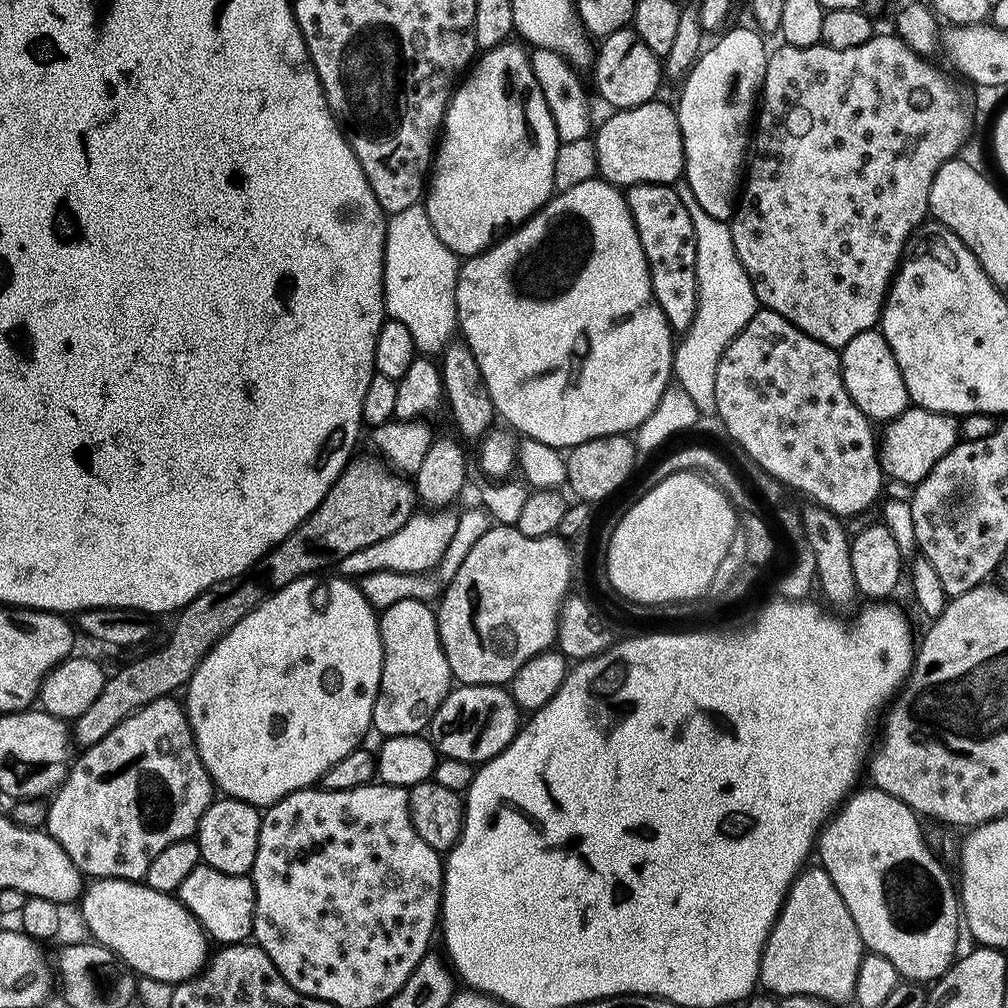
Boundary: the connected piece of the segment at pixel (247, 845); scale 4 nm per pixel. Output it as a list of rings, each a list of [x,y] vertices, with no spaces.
[[[231,798],[213,799],[194,828],[194,839],[200,846],[201,861],[214,870],[222,870],[222,874],[248,876],[254,866],[254,854],[258,854],[261,815],[261,809],[255,804]]]

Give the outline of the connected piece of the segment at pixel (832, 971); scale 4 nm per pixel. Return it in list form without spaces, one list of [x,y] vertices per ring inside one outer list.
[[[808,866],[790,886],[780,917],[770,930],[760,959],[759,983],[762,988],[764,984],[765,993],[776,998],[813,996],[836,1006],[853,999],[858,966],[865,954],[858,926],[854,926],[842,894],[830,882],[830,874],[819,866]]]

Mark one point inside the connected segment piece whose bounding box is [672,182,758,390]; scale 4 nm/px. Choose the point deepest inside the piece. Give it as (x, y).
(721, 280)

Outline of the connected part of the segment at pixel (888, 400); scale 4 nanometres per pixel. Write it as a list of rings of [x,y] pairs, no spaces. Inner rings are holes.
[[[880,330],[863,332],[844,345],[840,352],[840,368],[844,371],[844,385],[850,398],[864,411],[869,421],[893,420],[910,407],[906,382],[900,373],[898,362]]]

